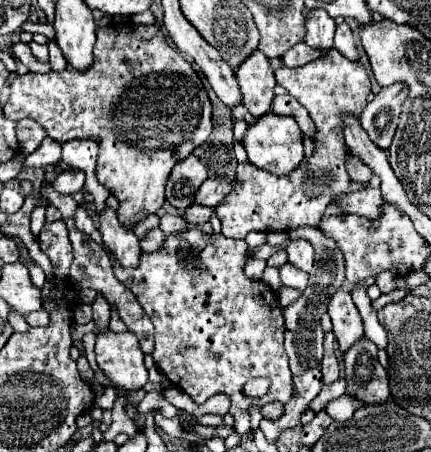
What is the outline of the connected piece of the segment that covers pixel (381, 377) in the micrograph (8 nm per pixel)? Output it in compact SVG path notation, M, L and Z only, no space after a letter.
M367 337L345 353L345 395L365 405L381 405L389 399L387 371L377 361L377 345Z

